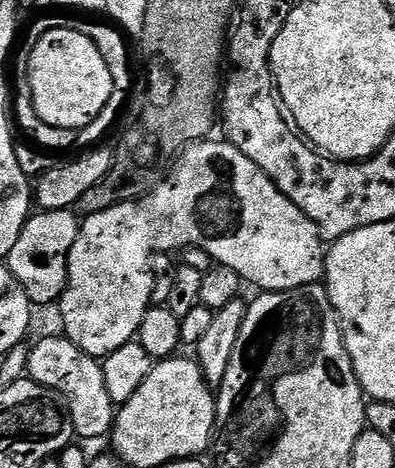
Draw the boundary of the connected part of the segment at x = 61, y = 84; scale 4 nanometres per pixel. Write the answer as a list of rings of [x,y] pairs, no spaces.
[[[57,27],[52,29],[32,49],[28,64],[28,78],[34,111],[50,127],[55,129],[81,130],[90,122],[100,117],[106,106],[113,104],[112,91],[116,88],[110,67],[106,67],[106,59],[102,59],[102,51],[86,35],[82,35],[76,27]]]

